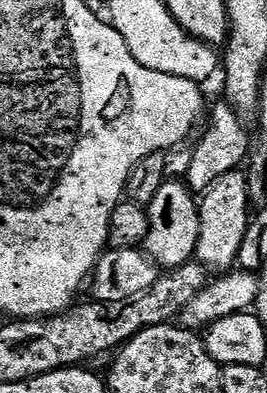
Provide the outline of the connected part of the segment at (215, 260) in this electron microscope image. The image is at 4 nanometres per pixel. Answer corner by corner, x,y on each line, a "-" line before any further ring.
242,170
225,173
225,177
221,177
209,190
202,192
199,203
199,240
195,250
195,259
203,267
231,269
236,266
249,222
247,206
249,206
247,177

